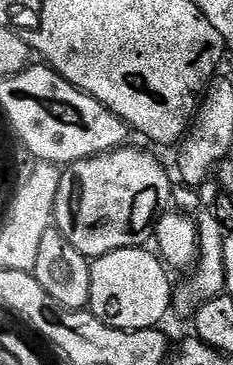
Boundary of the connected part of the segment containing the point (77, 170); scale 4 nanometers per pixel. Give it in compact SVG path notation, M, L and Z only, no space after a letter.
M128 149L73 162L61 173L54 226L89 260L122 248L151 243L156 223L169 209L172 182L163 164L144 150Z

